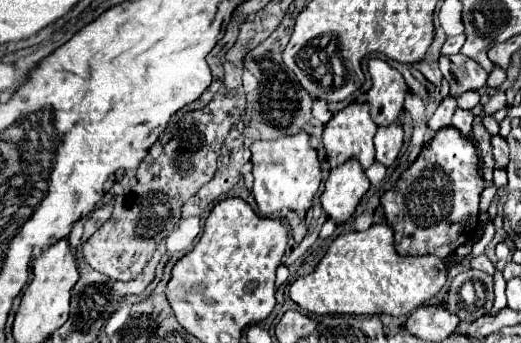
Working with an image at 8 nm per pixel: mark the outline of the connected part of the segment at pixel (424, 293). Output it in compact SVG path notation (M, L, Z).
M375 223L367 231L339 235L329 245L319 265L307 277L289 285L289 297L307 313L355 313L355 315L409 315L435 297L447 283L447 267L435 255L401 257L393 247L393 233L387 223Z

